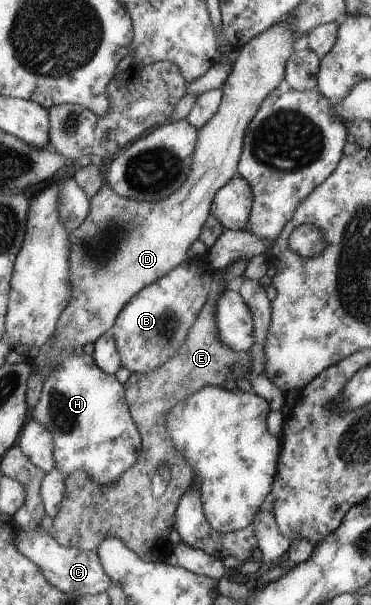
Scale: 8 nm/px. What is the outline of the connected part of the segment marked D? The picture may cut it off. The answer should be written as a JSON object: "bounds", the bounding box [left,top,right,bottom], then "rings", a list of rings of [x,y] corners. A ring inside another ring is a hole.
{"bounds":[34,19,296,381],"rings":[[[281,19],[236,52],[230,75],[222,86],[221,106],[214,117],[198,130],[191,173],[176,193],[149,204],[126,199],[105,183],[92,196],[90,213],[85,222],[69,231],[69,270],[73,297],[58,318],[49,365],[46,368],[34,367],[34,370],[45,375],[45,381],[49,373],[76,347],[94,343],[110,331],[124,306],[140,290],[163,278],[186,259],[186,249],[190,249],[190,245],[198,239],[211,216],[211,203],[215,195],[238,175],[238,163],[248,126],[268,94],[285,79],[287,63],[295,53],[296,38],[295,23]]]}

